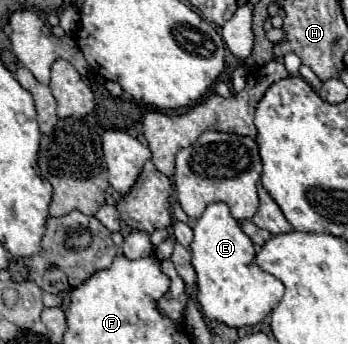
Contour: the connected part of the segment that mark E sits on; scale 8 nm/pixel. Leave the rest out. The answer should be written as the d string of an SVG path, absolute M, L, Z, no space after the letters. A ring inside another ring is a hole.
M224 202L210 204L194 222L192 266L198 274L198 304L208 320L224 322L232 328L262 322L284 296L284 284L254 264L256 250L252 240L242 232L240 222L232 218Z

